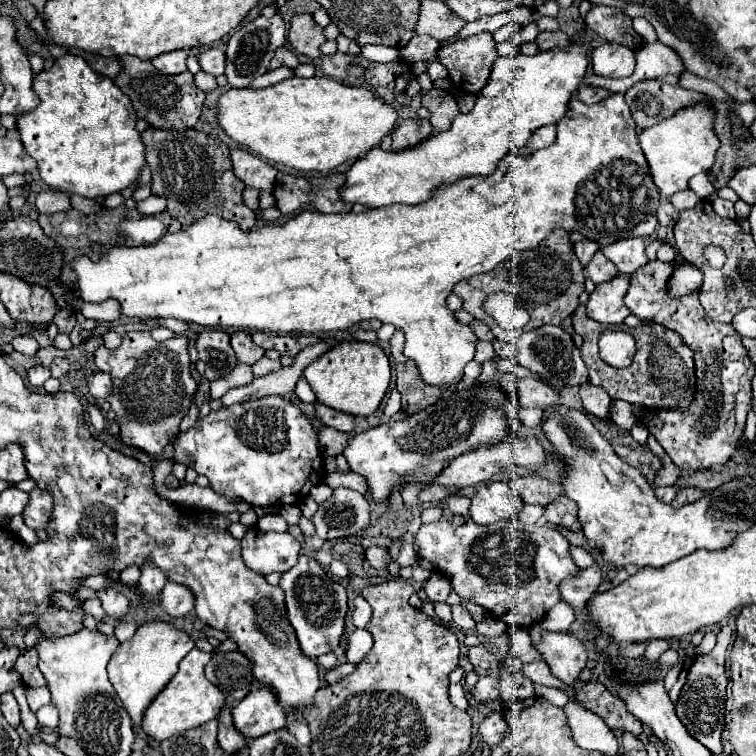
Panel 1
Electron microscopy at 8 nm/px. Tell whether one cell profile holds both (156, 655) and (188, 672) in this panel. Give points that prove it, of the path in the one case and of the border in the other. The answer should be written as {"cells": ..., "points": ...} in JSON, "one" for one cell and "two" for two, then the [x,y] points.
{"cells":"two","points":[[145,711],[152,704],[154,698],[164,690],[165,685],[168,685],[168,682],[176,675],[184,656],[195,647]]}

